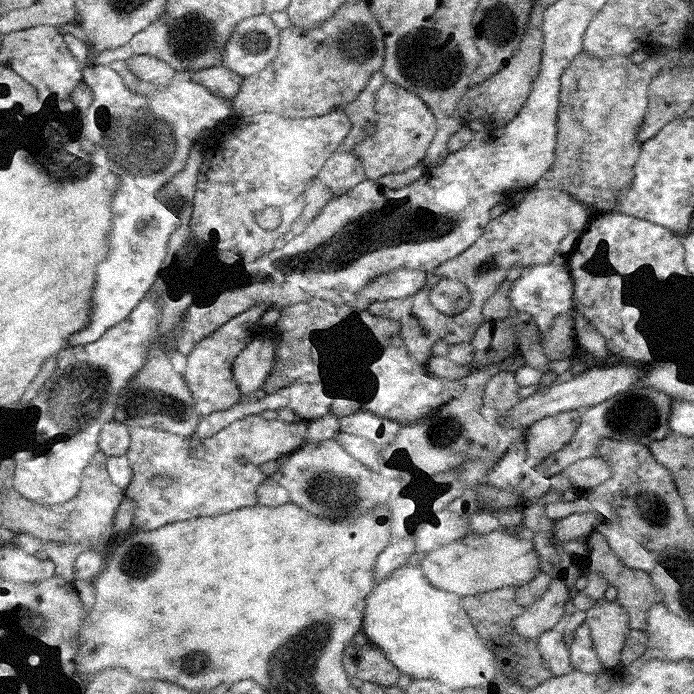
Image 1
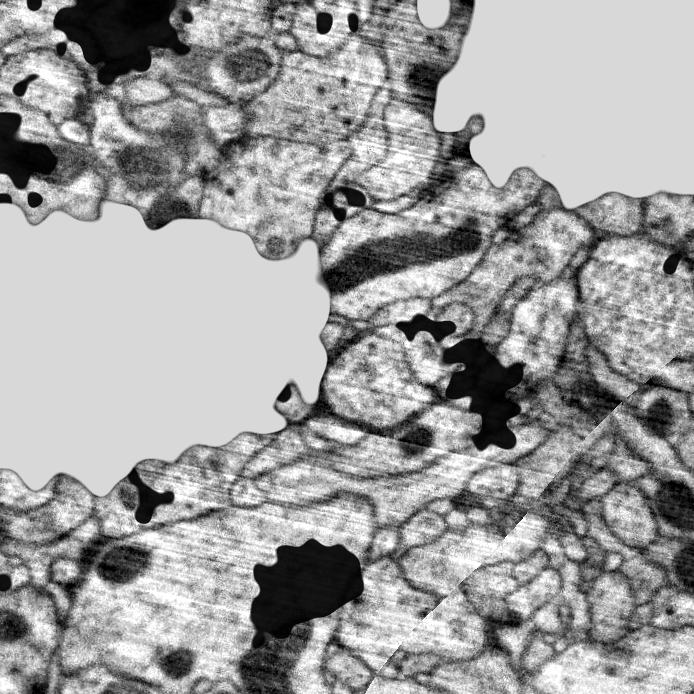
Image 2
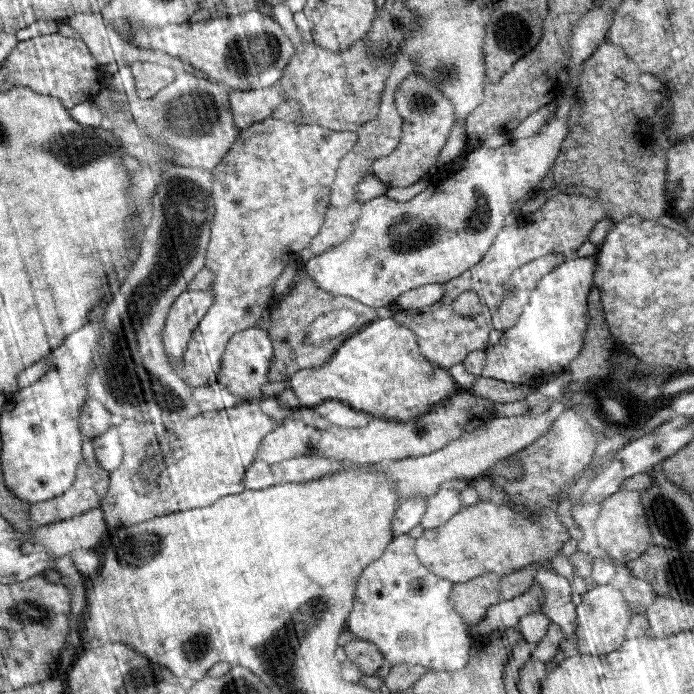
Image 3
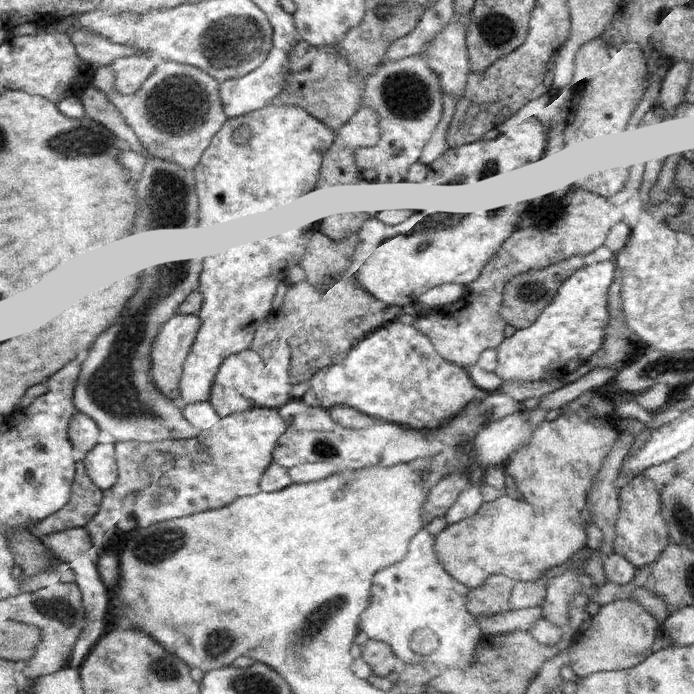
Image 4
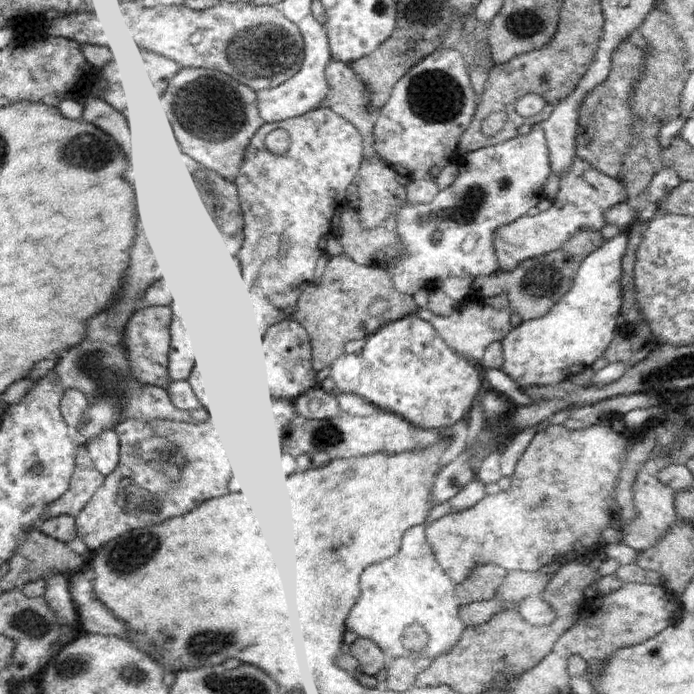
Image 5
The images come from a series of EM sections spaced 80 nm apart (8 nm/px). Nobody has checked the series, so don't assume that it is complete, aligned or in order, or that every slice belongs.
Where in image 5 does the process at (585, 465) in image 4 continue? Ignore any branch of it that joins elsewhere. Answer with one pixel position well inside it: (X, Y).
(556, 506)

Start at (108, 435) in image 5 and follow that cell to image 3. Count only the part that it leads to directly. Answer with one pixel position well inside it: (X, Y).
(109, 450)

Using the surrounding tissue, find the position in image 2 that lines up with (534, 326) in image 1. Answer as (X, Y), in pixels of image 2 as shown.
(537, 350)

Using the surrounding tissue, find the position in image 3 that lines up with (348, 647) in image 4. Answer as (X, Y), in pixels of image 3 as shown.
(334, 647)

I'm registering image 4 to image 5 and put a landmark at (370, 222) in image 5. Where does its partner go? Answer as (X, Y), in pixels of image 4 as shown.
(335, 249)

